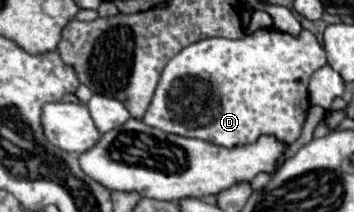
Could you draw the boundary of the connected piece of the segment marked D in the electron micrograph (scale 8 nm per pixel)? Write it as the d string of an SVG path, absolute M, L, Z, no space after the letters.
M259 28L251 34L247 34L245 38L241 40L229 40L229 38L207 38L207 40L199 40L195 44L189 44L187 48L183 48L177 56L173 56L163 74L161 74L161 80L159 80L159 86L153 94L153 100L145 112L145 118L143 122L147 126L153 126L153 128L159 128L163 130L165 134L177 134L177 136L185 136L185 138L199 138L199 140L207 140L211 144L217 144L217 146L223 146L223 148L231 148L231 146L241 146L241 144L251 144L251 142L257 142L259 136L263 134L271 134L275 136L279 142L283 144L291 144L299 138L299 122L301 122L301 128L303 128L303 122L307 118L307 110L309 110L309 98L307 98L307 84L309 84L309 78L315 70L319 70L321 66L327 64L327 58L325 58L325 50L323 46L317 42L317 38L309 32L309 30L301 30L299 36L291 36L287 32L279 32L275 28Z

